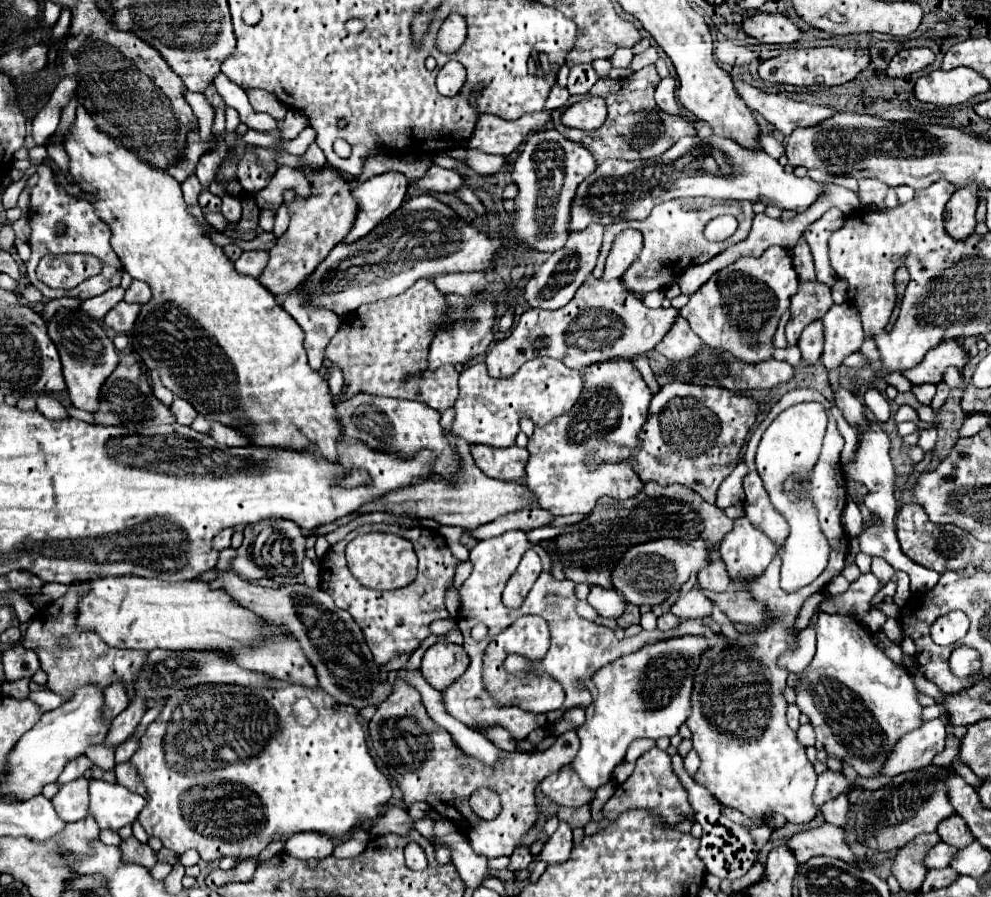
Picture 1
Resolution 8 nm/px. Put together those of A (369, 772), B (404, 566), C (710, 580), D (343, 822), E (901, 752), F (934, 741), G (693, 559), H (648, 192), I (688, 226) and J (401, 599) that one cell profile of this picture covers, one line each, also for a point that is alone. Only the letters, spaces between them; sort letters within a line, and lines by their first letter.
A D
B
C
E F
G
H
I
J

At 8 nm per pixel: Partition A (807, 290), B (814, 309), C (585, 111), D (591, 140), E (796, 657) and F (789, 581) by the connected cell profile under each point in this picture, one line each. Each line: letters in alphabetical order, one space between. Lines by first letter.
A B
C
D
E
F

